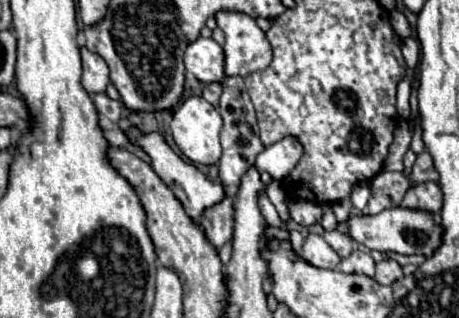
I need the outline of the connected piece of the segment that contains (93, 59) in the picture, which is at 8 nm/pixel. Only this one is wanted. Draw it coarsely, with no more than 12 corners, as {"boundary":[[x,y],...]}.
{"boundary":[[82,47],[82,87],[106,91],[110,83],[106,61]]}

